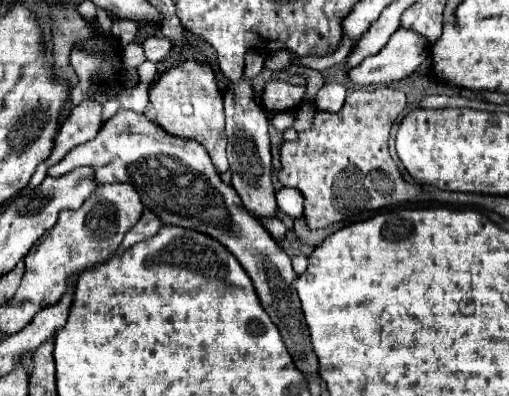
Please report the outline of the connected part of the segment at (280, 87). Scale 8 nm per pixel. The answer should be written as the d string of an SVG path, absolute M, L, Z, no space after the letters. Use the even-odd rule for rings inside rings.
M276 80L268 82L262 92L262 100L270 110L294 108L302 102L302 98L304 98L304 86L292 86Z

